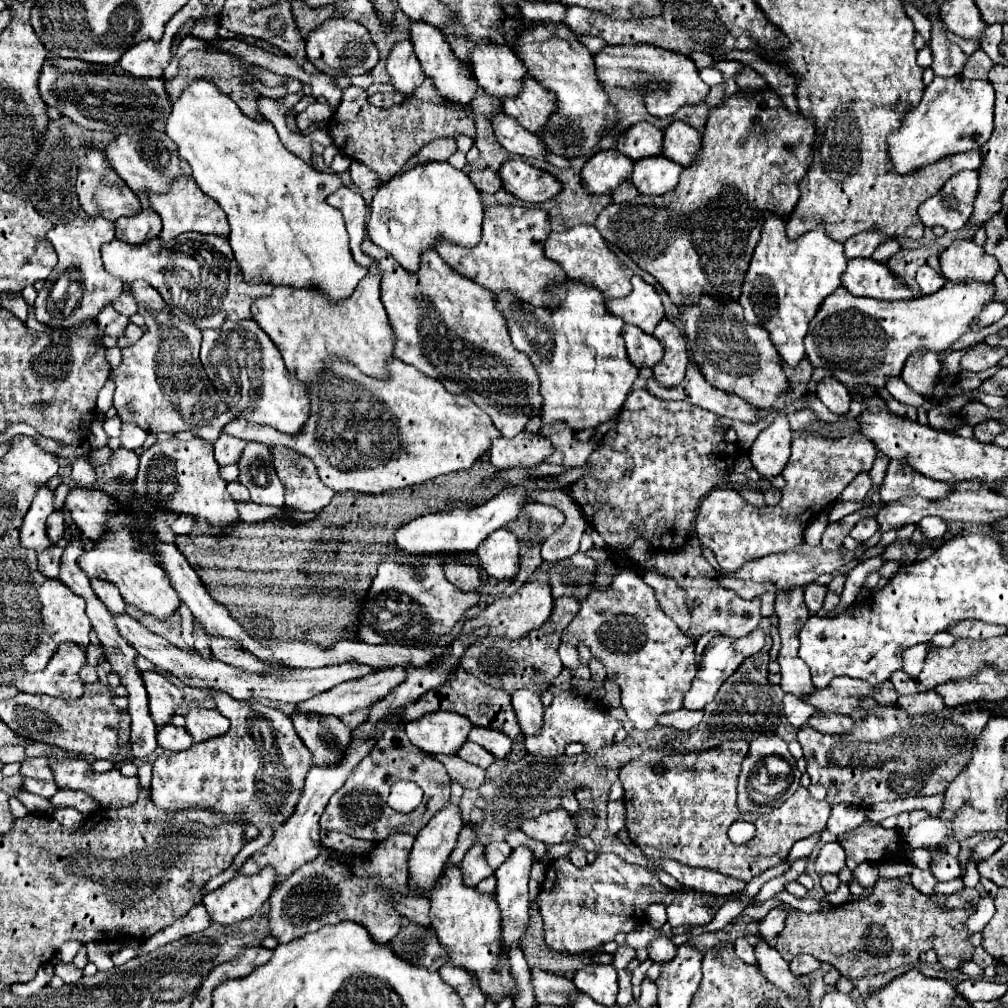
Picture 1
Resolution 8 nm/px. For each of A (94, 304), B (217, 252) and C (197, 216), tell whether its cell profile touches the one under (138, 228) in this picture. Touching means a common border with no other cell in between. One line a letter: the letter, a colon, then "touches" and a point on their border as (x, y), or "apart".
A: touches (114, 230)
B: touches (135, 243)
C: touches (159, 217)

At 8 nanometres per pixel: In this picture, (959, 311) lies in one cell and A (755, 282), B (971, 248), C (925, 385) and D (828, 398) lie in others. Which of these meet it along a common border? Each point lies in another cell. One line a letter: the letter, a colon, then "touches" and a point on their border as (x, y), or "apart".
A: touches (814, 315)
B: touches (969, 279)
C: touches (913, 351)
D: touches (841, 383)

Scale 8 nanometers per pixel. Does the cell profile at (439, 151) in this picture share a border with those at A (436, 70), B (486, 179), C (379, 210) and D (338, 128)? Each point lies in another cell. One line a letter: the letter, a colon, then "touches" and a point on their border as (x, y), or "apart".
A: apart
B: apart
C: touches (427, 161)
D: touches (428, 143)

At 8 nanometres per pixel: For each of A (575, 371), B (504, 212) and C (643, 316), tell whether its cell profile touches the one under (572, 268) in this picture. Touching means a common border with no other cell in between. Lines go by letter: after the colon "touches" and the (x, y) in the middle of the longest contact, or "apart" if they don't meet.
A: touches (589, 284)
B: touches (552, 259)
C: touches (624, 295)

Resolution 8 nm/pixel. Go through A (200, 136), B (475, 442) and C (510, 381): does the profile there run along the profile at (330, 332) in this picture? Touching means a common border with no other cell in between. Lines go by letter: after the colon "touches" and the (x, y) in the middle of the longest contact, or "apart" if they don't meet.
A: touches (350, 252)
B: touches (355, 365)
C: touches (386, 314)

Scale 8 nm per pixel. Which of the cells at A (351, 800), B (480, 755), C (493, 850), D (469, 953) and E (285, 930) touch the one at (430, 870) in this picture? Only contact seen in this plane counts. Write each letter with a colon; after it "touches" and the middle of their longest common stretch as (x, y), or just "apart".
A: touches (431, 818)
B: apart
C: apart
D: touches (435, 881)
E: touches (408, 868)

